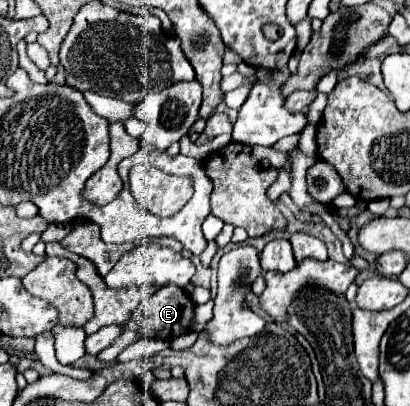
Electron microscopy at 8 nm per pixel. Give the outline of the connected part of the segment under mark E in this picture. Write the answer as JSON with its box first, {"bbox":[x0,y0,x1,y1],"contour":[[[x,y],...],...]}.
{"bbox":[97,285,195,363],"contour":[[[165,285],[163,289],[159,289],[157,293],[153,293],[151,297],[143,299],[139,303],[139,307],[135,309],[135,313],[131,313],[129,321],[123,323],[123,331],[121,335],[107,347],[103,349],[97,359],[103,363],[113,363],[115,357],[131,343],[143,339],[143,337],[157,337],[157,339],[173,339],[177,335],[183,335],[189,331],[189,325],[193,321],[193,307],[195,303],[191,301],[189,295],[183,293],[183,289],[175,289],[175,285]]]}

